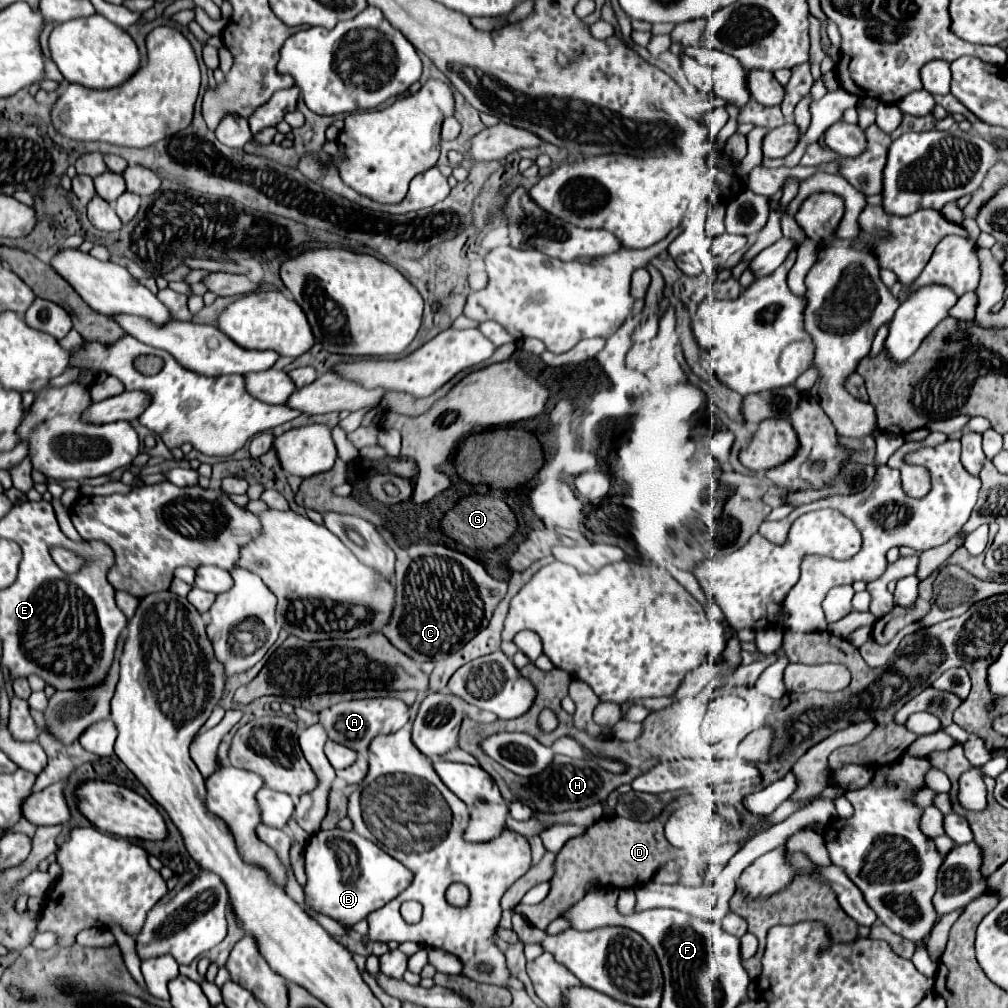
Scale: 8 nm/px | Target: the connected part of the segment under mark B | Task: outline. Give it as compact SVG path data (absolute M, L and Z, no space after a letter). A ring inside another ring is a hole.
M341 828L319 830L309 838L305 848L305 872L307 904L343 924L355 924L367 918L373 910L379 910L399 896L399 892L403 892L403 888L407 888L411 882L411 872L407 872L403 864L399 864L371 840L361 838L355 830L345 832ZM341 854L347 854L349 864L343 864Z

